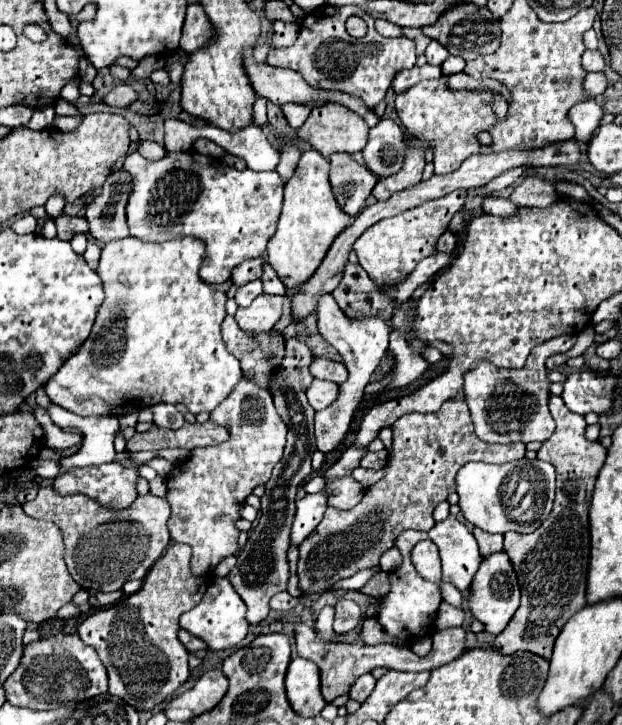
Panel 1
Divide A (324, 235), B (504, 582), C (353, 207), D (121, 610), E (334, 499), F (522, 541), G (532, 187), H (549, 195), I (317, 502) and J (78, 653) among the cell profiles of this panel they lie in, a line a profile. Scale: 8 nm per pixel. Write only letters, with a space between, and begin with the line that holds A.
A
B
C
D
E
F
G H
I
J

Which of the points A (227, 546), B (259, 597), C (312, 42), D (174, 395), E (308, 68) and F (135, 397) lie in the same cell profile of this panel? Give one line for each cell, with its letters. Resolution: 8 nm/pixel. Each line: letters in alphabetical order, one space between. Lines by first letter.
A
B
C E
D F

